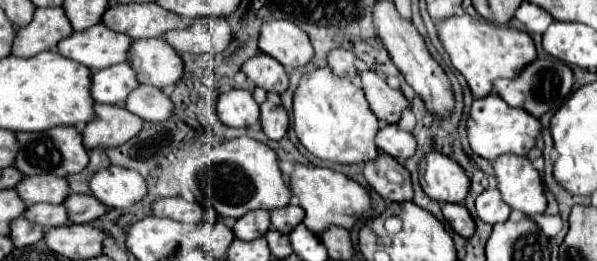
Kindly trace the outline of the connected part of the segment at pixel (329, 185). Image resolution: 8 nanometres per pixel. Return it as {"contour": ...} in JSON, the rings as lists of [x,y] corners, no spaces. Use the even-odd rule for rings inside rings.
{"contour":[[[295,163],[295,169],[291,173],[289,189],[297,203],[305,209],[305,227],[313,233],[321,233],[321,229],[327,229],[329,225],[351,229],[353,223],[361,217],[363,211],[371,207],[369,193],[353,179],[349,179],[343,173],[337,173],[333,169],[325,167],[313,167],[313,165],[301,165]]]}

